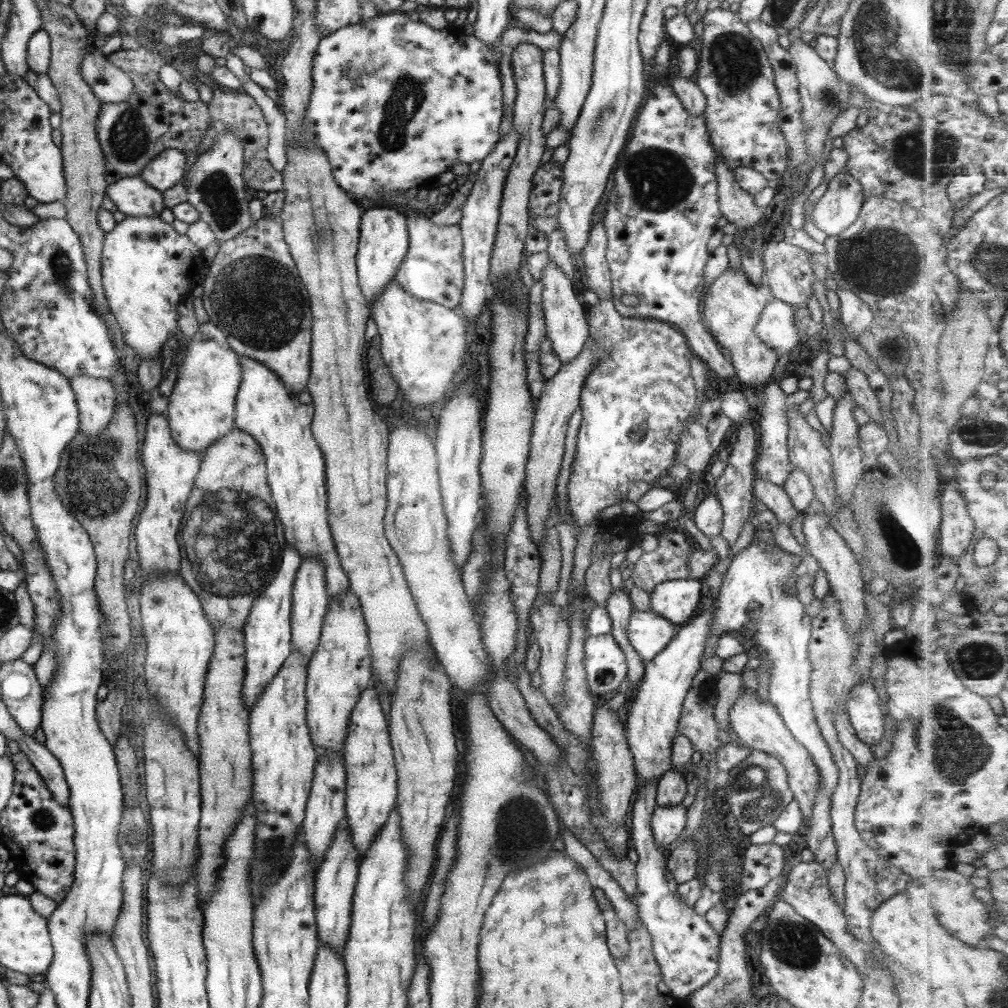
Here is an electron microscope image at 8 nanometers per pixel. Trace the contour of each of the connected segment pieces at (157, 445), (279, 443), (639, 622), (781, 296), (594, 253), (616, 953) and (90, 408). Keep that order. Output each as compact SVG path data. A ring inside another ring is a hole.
M150 412L141 446L142 468L147 489L147 500L134 531L136 552L145 576L150 572L164 574L180 569L180 546L177 546L177 527L184 517L185 503L200 467L201 456L192 450L183 450L171 438L165 414Z
M238 358L241 370L241 383L235 397L234 427L245 431L259 445L263 453L266 466L266 482L269 488L273 513L283 529L284 542L294 548L301 561L306 558L318 558L323 565L326 597L329 602L348 590L348 578L343 572L339 562L327 522L324 460L310 431L314 414L311 397L307 390L299 395L291 396L287 389L281 385L277 375L265 369L261 363L247 358Z
M633 609L626 633L630 646L645 662L656 657L657 653L667 646L674 637L675 626L651 609L646 611Z
M770 241L762 251L762 265L764 266L764 279L770 288L773 299L785 302L792 308L806 307L810 296L811 284L814 282L814 274L811 271L808 253L796 246L782 241Z
M602 212L596 213L588 234L587 242L581 249L585 268L586 290L597 295L598 300L612 300L610 272L605 258L606 234L603 230Z
M593 889L593 899L597 903L604 920L607 948L609 948L612 959L614 961L619 960L619 958L625 956L628 949L627 926L619 920L619 917L614 913L611 904L601 890Z
M77 375L69 381L79 413L78 432L83 436L98 436L113 417L115 390L109 381L85 375Z

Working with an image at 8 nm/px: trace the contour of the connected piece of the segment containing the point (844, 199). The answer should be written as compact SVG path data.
M844 170L838 172L815 202L812 223L825 236L836 236L857 218L864 199L859 182Z

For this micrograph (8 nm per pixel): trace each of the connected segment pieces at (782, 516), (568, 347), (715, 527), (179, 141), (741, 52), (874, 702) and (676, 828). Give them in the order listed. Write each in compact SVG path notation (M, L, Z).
M758 476L752 481L752 487L754 499L761 502L769 513L773 513L777 523L786 524L789 527L795 520L797 512L794 511L783 488L771 484L768 480L761 480Z
M550 260L542 270L539 281L542 284L541 304L544 314L546 339L550 342L551 351L555 352L559 363L567 365L567 363L573 361L579 355L583 345L585 345L585 341L588 340L589 329L587 319L585 318L586 311L577 302L571 283L565 278L562 270Z
M711 492L696 503L691 518L695 528L707 538L719 536L722 529L722 509L715 494Z
M141 46L136 50L118 49L106 58L130 78L133 88L123 102L103 104L96 118L96 137L105 161L105 182L109 185L120 178L139 176L147 163L166 149L195 153L202 134L210 127L208 106L200 100L181 101L159 81L157 70L165 64L165 59Z
M727 8L707 10L702 16L702 36L700 54L696 61L694 80L706 100L704 121L706 122L710 144L721 162L727 168L751 168L760 172L766 180L779 180L787 167L788 146L778 125L777 115L781 109L779 93L774 85L774 74L761 43L751 36L746 26L739 21L737 13Z
M871 678L858 682L849 691L843 708L856 737L868 746L881 742L884 723L882 703L871 683Z
M681 804L655 807L651 813L650 830L656 847L663 846L669 853L678 846L677 839L686 825L685 811Z

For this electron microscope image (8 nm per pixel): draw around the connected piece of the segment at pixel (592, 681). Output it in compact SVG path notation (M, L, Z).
M611 634L585 637L583 652L586 687L600 700L626 677L624 654Z

